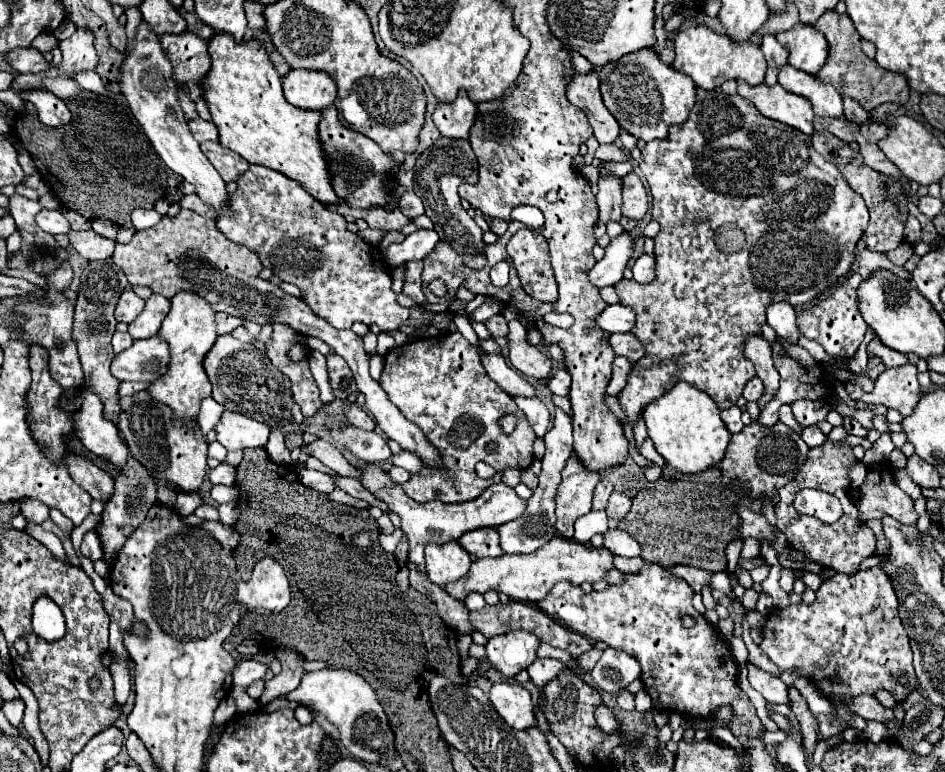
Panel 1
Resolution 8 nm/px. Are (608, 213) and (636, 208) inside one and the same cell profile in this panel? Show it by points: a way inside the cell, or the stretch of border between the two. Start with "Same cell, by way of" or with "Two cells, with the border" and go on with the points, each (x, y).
Two cells, with the border (621, 179), (623, 194), (623, 215)

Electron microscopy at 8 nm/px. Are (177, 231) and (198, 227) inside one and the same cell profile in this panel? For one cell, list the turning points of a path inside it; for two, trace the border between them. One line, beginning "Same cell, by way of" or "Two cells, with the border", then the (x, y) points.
Same cell, by way of (188, 224)

